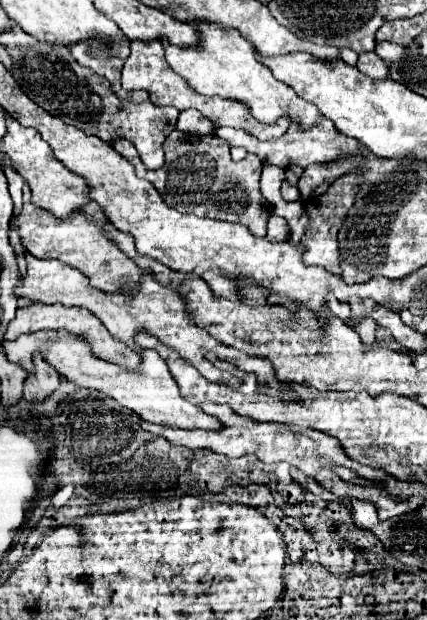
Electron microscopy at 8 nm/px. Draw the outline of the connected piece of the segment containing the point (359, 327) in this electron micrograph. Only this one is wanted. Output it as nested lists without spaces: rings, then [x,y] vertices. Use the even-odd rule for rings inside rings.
[[[364,318],[362,322],[358,322],[358,324],[350,324],[358,334],[360,334],[360,338],[362,338],[362,342],[364,342],[364,350],[370,350],[370,344],[376,340],[376,328],[378,328],[378,324],[372,320],[372,318]]]

